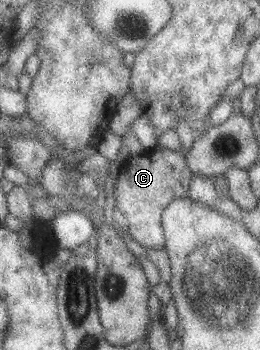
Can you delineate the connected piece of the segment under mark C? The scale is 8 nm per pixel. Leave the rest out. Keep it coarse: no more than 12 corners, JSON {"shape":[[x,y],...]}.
{"shape":[[179,151],[127,156],[113,184],[124,231],[163,248],[162,210],[187,197]]}

